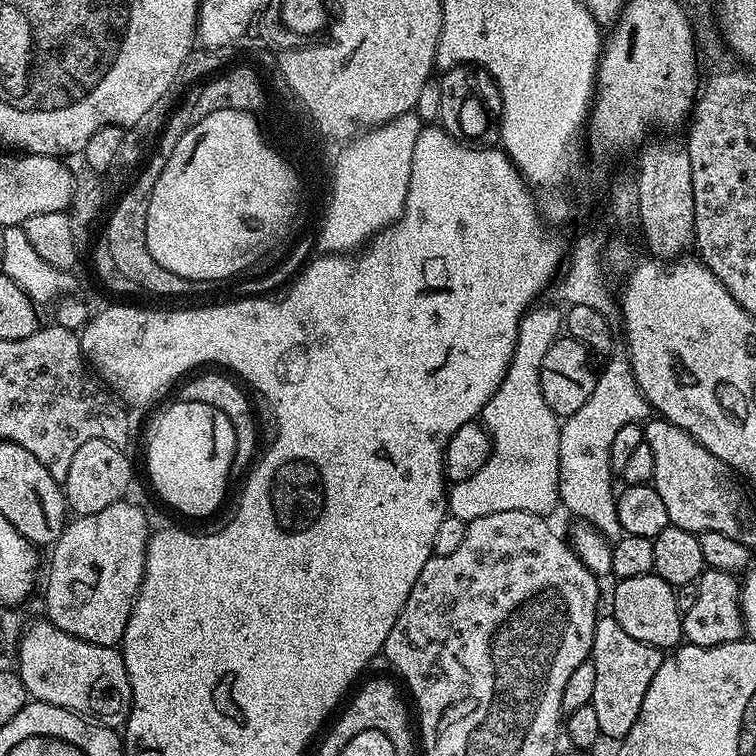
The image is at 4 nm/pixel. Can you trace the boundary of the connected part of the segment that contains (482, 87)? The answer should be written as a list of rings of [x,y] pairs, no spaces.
[[[459,64],[447,69],[439,77],[441,90],[441,108],[438,119],[439,127],[449,132],[456,140],[463,140],[473,146],[488,146],[500,135],[500,111],[502,98],[494,78],[484,68],[475,64]]]

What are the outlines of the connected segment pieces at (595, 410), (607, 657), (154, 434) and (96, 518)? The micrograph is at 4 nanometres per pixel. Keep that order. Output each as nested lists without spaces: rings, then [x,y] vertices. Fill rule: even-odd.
[[[613,354],[603,364],[604,369],[599,369],[594,390],[590,390],[590,398],[586,398],[582,410],[563,417],[560,425],[558,486],[561,505],[568,507],[577,521],[594,526],[598,534],[615,542],[622,533],[616,509],[617,493],[612,492],[614,473],[610,466],[610,446],[614,446],[614,438],[622,426],[647,421],[654,409],[642,394],[627,355]]]
[[[604,614],[597,619],[594,630],[594,642],[590,659],[594,664],[595,683],[591,704],[598,717],[598,730],[601,737],[619,742],[626,734],[630,734],[630,726],[638,718],[638,710],[642,710],[642,698],[646,698],[646,690],[650,690],[650,682],[654,682],[654,674],[658,674],[658,666],[662,666],[665,653],[659,648],[650,646],[646,642],[638,642],[638,638],[630,638],[622,626],[610,614]]]
[[[182,399],[175,403],[159,409],[148,432],[148,476],[153,490],[174,511],[184,516],[208,516],[229,491],[230,462],[236,453],[234,426],[214,406]]]
[[[127,499],[98,510],[98,514],[86,514],[69,519],[56,543],[51,545],[52,561],[48,564],[48,585],[44,588],[44,608],[47,619],[58,630],[98,646],[115,648],[124,639],[126,622],[132,613],[140,583],[144,577],[144,563],[148,549],[148,516],[136,504]]]

